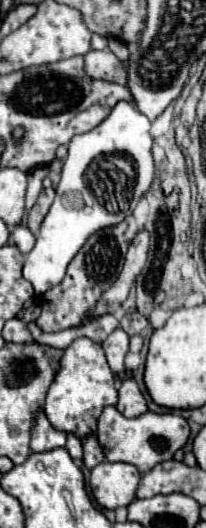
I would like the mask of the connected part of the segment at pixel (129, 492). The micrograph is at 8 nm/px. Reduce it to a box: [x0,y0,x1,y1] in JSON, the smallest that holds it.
[89,462,141,510]

